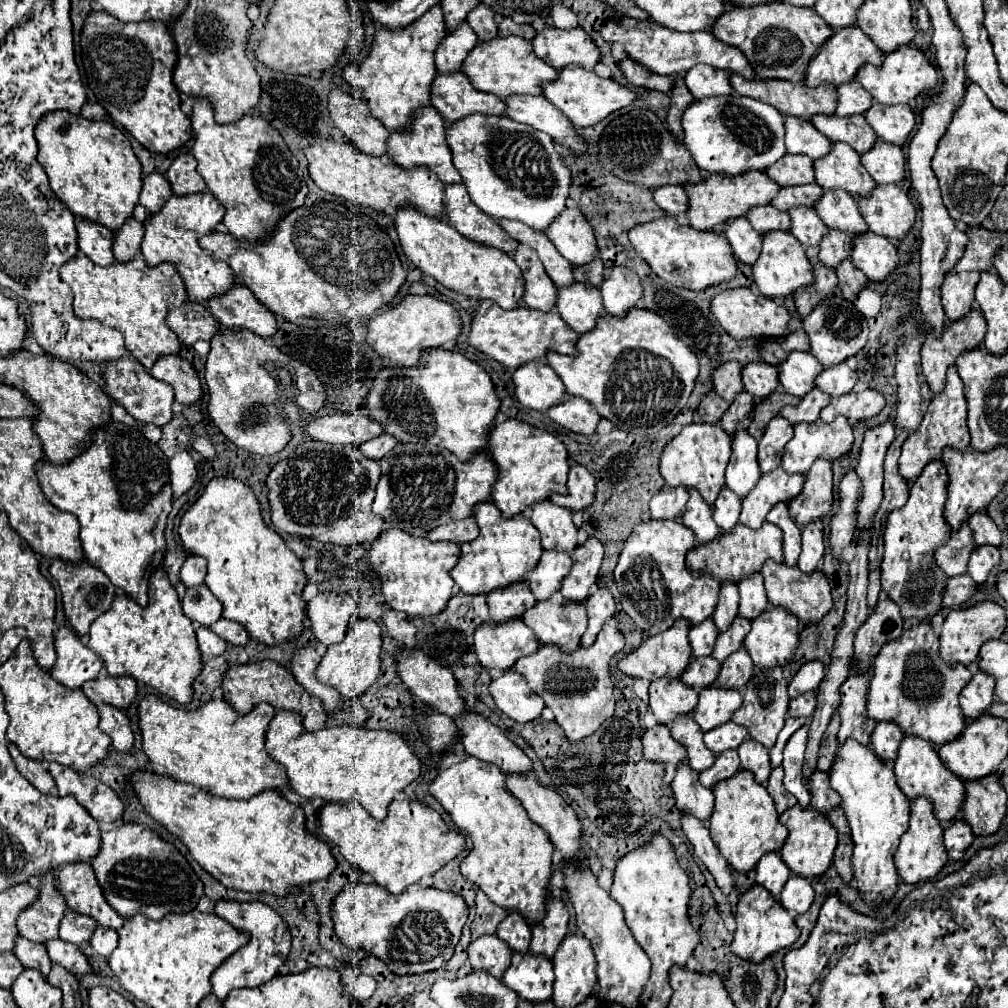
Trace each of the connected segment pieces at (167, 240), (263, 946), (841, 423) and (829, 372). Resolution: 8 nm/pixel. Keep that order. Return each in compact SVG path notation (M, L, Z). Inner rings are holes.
M199 192L193 196L173 194L157 214L149 214L143 222L145 238L141 252L147 264L157 266L161 262L171 262L185 282L189 300L209 300L223 294L233 284L231 268L221 264L221 260L213 260L213 256L209 256L209 252L205 252L197 242L203 234L209 234L221 226L223 214L225 208L211 192Z
M217 902L215 914L227 920L237 930L249 934L249 944L243 946L233 956L229 956L229 960L225 960L213 972L211 976L213 994L219 1000L225 1000L231 990L255 988L269 982L273 976L277 976L279 966L283 966L291 948L291 934L287 924L281 920L281 916L277 916L277 912L263 902Z
M837 416L837 420L833 420L833 424L825 424L823 420L815 420L813 424L795 424L793 430L795 430L793 440L789 440L789 444L785 446L783 460L781 460L781 466L789 474L795 474L795 472L805 474L817 458L835 460L841 454L849 452L851 444L853 444L853 430L849 428L849 422L845 420L845 416Z
M841 362L841 364L835 364L833 368L825 368L821 376L817 376L815 386L829 396L839 396L849 392L855 380L857 380L857 374L845 362Z

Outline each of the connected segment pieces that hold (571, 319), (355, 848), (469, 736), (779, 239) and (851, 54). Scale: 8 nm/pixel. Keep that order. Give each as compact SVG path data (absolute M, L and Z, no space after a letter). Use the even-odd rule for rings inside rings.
M587 282L561 286L557 290L555 308L577 334L589 332L595 326L595 320L605 314L599 290Z
M409 798L393 800L387 818L381 822L373 820L357 802L327 802L319 810L319 834L325 840L335 842L349 864L371 874L379 886L393 894L403 892L423 876L435 874L437 868L443 868L465 850L465 838L457 830L449 828L441 814L423 802Z
M469 712L469 716L459 722L459 730L463 732L461 742L467 754L483 762L497 764L503 772L517 772L521 776L533 774L533 762L527 758L527 754L487 718Z
M773 230L773 232L763 234L761 256L755 260L755 264L751 264L751 276L753 276L753 282L759 288L759 292L767 298L789 296L799 286L809 286L813 282L811 264L805 256L803 246L797 244L797 240L793 240L793 236L789 236L789 232L785 232L785 230Z
M853 26L853 28L835 30L833 36L825 44L819 46L813 60L809 60L805 84L815 88L821 82L831 82L835 86L843 84L843 82L851 82L851 80L855 80L859 66L863 66L863 64L877 64L879 66L881 62L883 62L883 52L873 44L873 40L861 28Z

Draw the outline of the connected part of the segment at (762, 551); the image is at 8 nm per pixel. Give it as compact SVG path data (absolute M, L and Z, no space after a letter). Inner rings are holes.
M765 522L757 530L737 524L733 526L733 530L721 532L721 536L713 540L713 544L699 544L687 552L687 564L691 570L707 570L719 580L733 580L733 582L739 582L743 576L751 572L759 572L767 558L773 558L775 562L783 562L781 530L771 522Z

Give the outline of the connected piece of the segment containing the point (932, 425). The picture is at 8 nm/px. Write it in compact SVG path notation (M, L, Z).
M955 364L947 370L947 380L945 380L945 388L943 392L935 394L935 398L931 400L923 420L921 420L921 428L917 428L917 432L911 432L901 448L901 458L899 458L899 472L905 480L913 482L923 466L941 456L941 450L945 446L957 448L957 450L967 450L969 448L969 432L967 432L967 400L963 394L963 384L961 378L957 376L957 368Z

